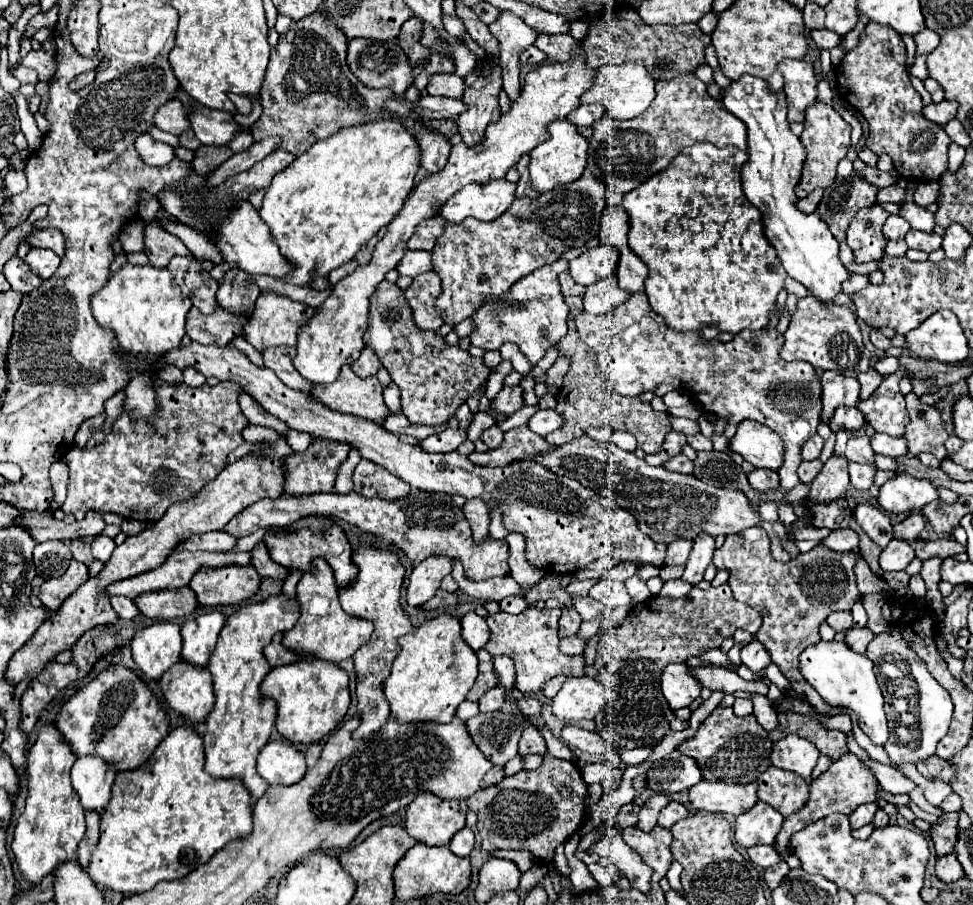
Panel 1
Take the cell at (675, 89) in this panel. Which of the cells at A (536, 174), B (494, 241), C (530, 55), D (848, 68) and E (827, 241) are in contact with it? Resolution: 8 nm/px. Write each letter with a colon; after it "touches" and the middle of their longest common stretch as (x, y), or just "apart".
A: touches (586, 154)
B: touches (597, 178)
C: apart
D: apart
E: touches (740, 120)

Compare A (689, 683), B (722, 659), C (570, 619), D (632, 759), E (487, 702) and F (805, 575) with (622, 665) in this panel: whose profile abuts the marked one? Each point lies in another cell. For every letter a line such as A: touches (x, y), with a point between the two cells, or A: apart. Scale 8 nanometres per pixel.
A: touches (660, 687)
B: touches (708, 649)
C: apart
D: touches (637, 747)
E: apart
F: touches (747, 605)

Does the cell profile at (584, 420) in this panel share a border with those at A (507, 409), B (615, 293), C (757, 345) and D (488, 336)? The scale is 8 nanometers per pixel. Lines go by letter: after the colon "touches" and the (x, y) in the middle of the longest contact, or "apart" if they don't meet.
A: apart
B: touches (582, 303)
C: touches (597, 360)
D: touches (567, 321)

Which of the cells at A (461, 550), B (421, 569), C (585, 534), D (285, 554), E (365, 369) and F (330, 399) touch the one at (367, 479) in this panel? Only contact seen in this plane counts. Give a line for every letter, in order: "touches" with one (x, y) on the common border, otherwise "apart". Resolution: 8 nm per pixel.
A: touches (381, 497)
B: apart
C: touches (390, 472)
D: apart
E: apart
F: apart

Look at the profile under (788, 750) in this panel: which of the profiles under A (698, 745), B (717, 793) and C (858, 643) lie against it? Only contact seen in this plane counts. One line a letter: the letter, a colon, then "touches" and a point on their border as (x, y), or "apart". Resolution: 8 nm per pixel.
A: touches (770, 753)
B: apart
C: apart

